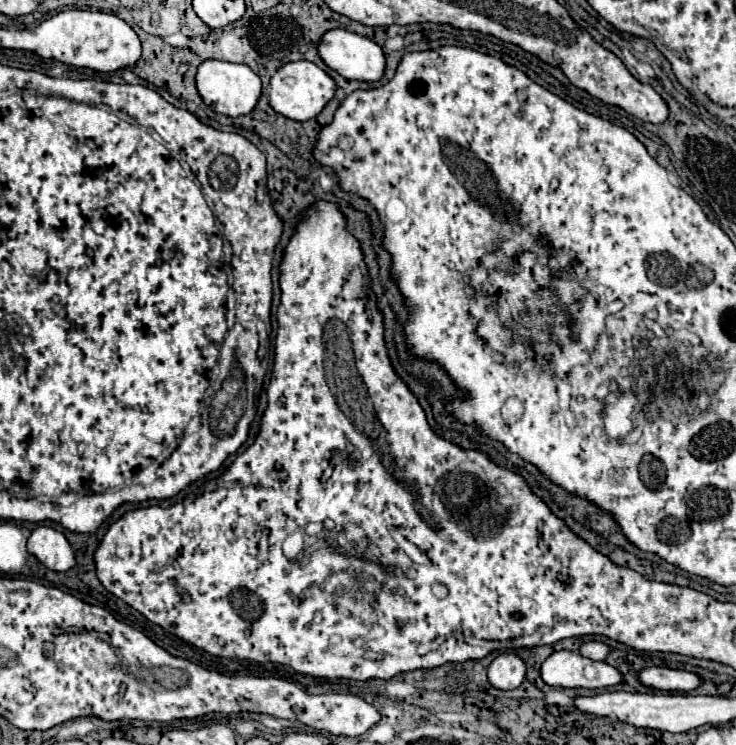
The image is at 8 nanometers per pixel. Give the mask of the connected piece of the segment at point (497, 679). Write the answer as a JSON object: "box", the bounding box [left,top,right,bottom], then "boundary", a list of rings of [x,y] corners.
{"box":[488,654,526,690],"boundary":[[[500,654],[488,666],[488,682],[498,690],[514,690],[526,678],[526,664],[514,654]]]}

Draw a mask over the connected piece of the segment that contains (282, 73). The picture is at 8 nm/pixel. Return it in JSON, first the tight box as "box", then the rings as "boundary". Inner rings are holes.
{"box":[268,60,336,122],"boundary":[[[300,60],[300,62],[288,62],[276,70],[276,74],[270,80],[268,100],[278,114],[290,120],[304,122],[304,120],[316,118],[322,112],[322,108],[328,104],[328,100],[334,96],[334,92],[336,92],[336,84],[322,68],[318,68],[312,62]]]}

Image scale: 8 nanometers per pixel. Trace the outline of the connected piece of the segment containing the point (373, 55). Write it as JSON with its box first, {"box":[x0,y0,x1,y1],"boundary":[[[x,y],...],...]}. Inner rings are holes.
{"box":[318,28,386,82],"boundary":[[[334,28],[334,30],[324,32],[324,36],[318,44],[318,54],[328,68],[332,68],[334,72],[338,72],[340,76],[344,76],[348,80],[378,82],[382,78],[384,66],[386,66],[384,52],[374,40],[354,34],[354,32],[348,32],[348,30],[342,30],[342,28]]]}

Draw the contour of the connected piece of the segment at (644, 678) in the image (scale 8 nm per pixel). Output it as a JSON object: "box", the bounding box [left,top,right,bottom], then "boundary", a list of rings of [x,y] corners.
{"box":[638,668,702,692],"boundary":[[[644,668],[638,672],[638,682],[646,688],[654,688],[660,692],[688,692],[694,690],[702,678],[698,674],[686,670],[672,668]]]}

